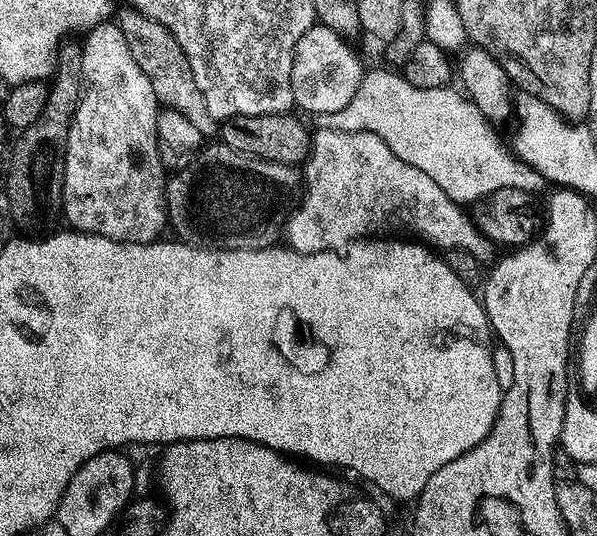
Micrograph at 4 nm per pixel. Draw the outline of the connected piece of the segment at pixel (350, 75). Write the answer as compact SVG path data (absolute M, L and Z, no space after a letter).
M314 25L303 33L303 37L299 37L291 65L291 93L298 108L310 111L313 117L323 113L339 113L339 109L355 97L363 66L349 47L352 46L339 33L320 25Z

